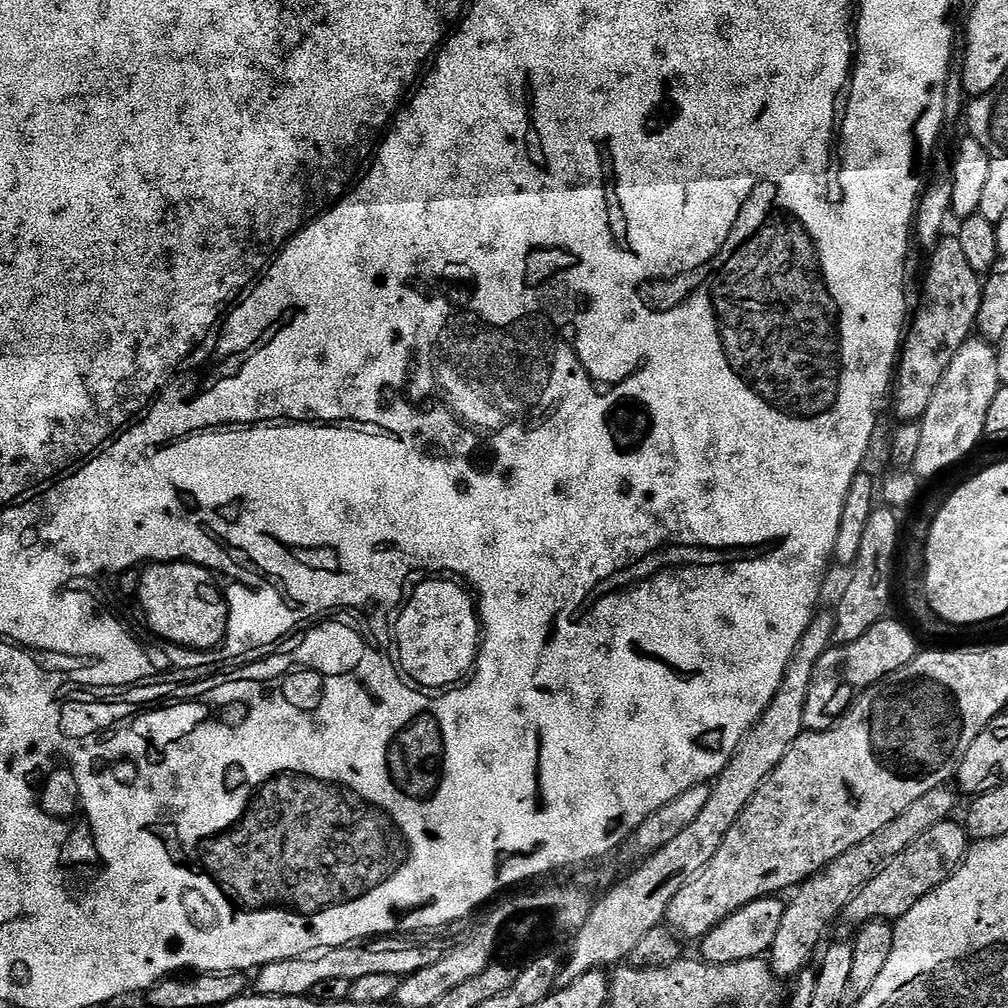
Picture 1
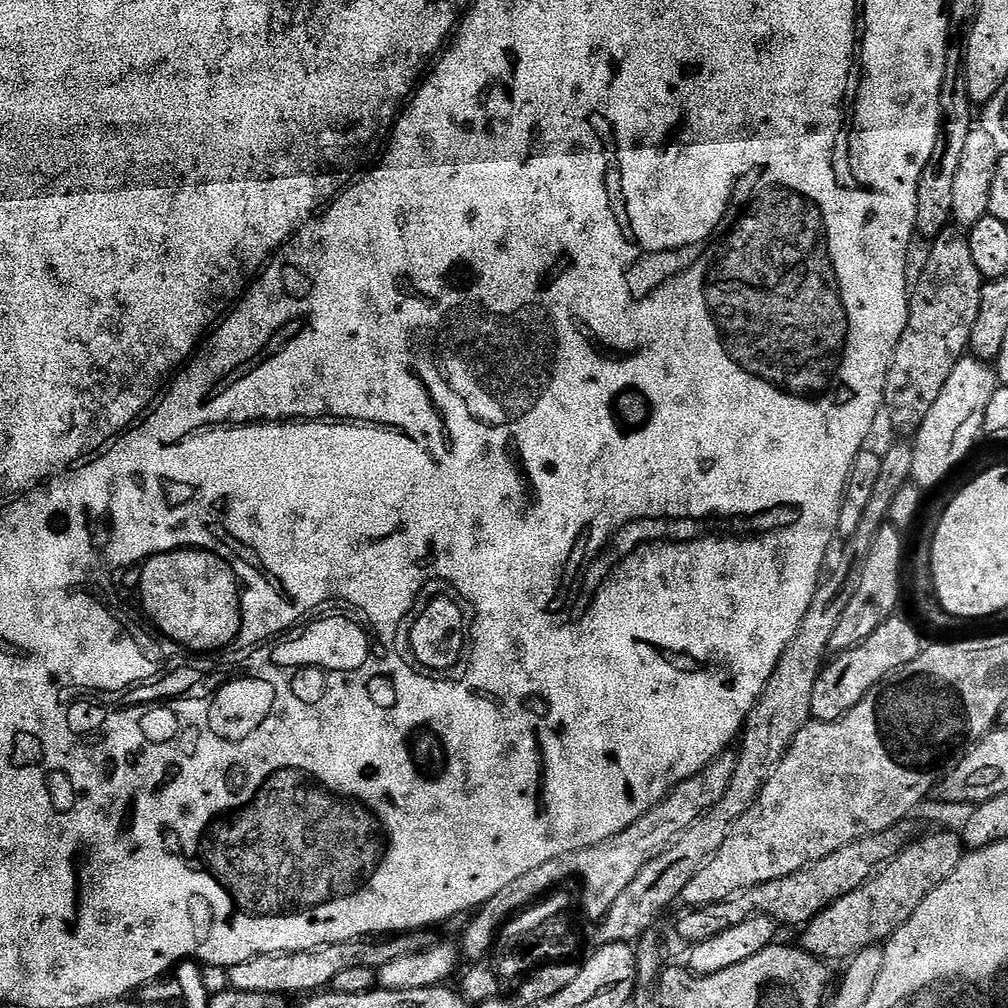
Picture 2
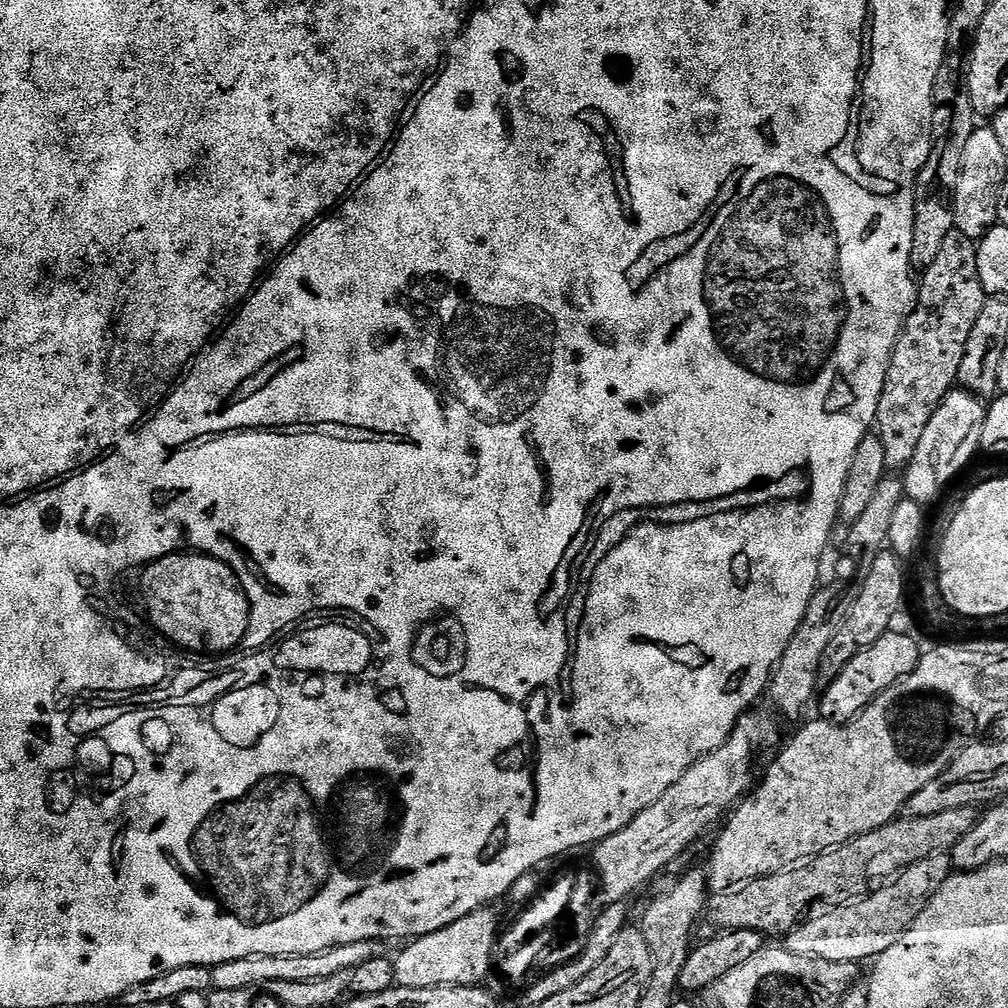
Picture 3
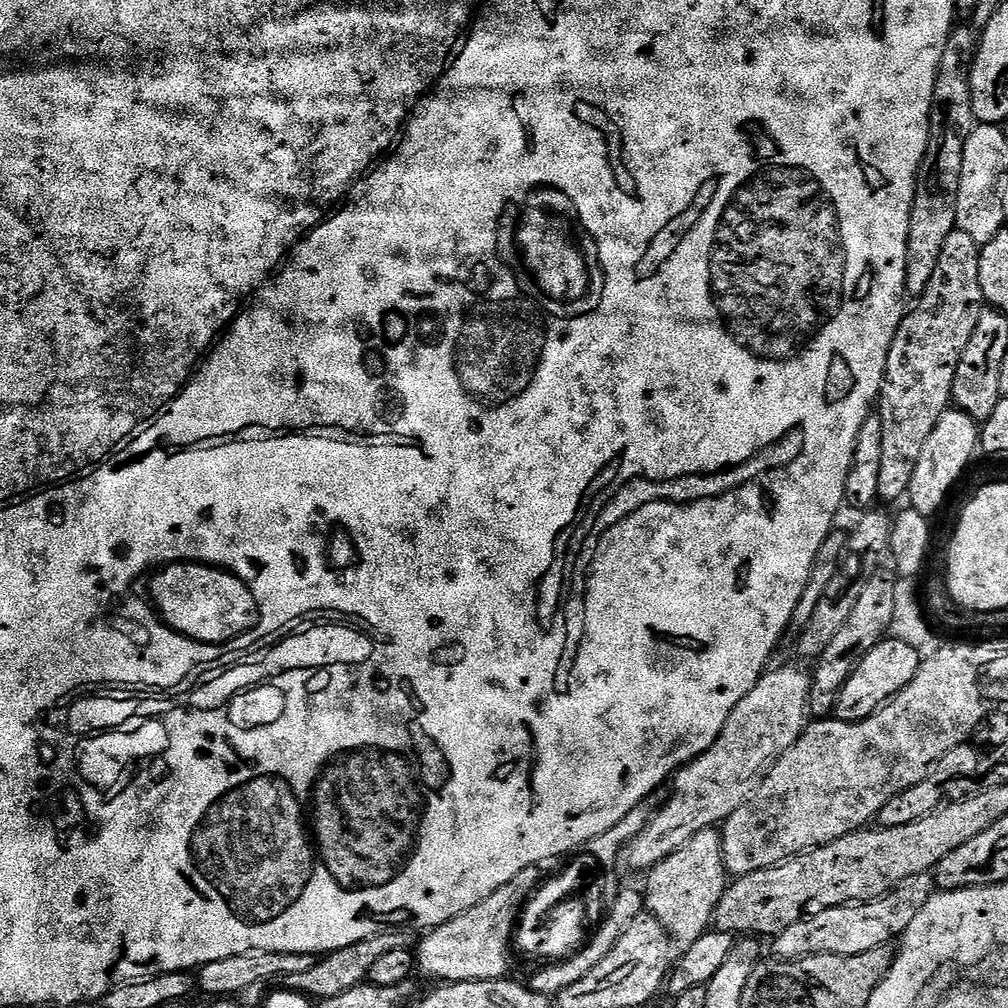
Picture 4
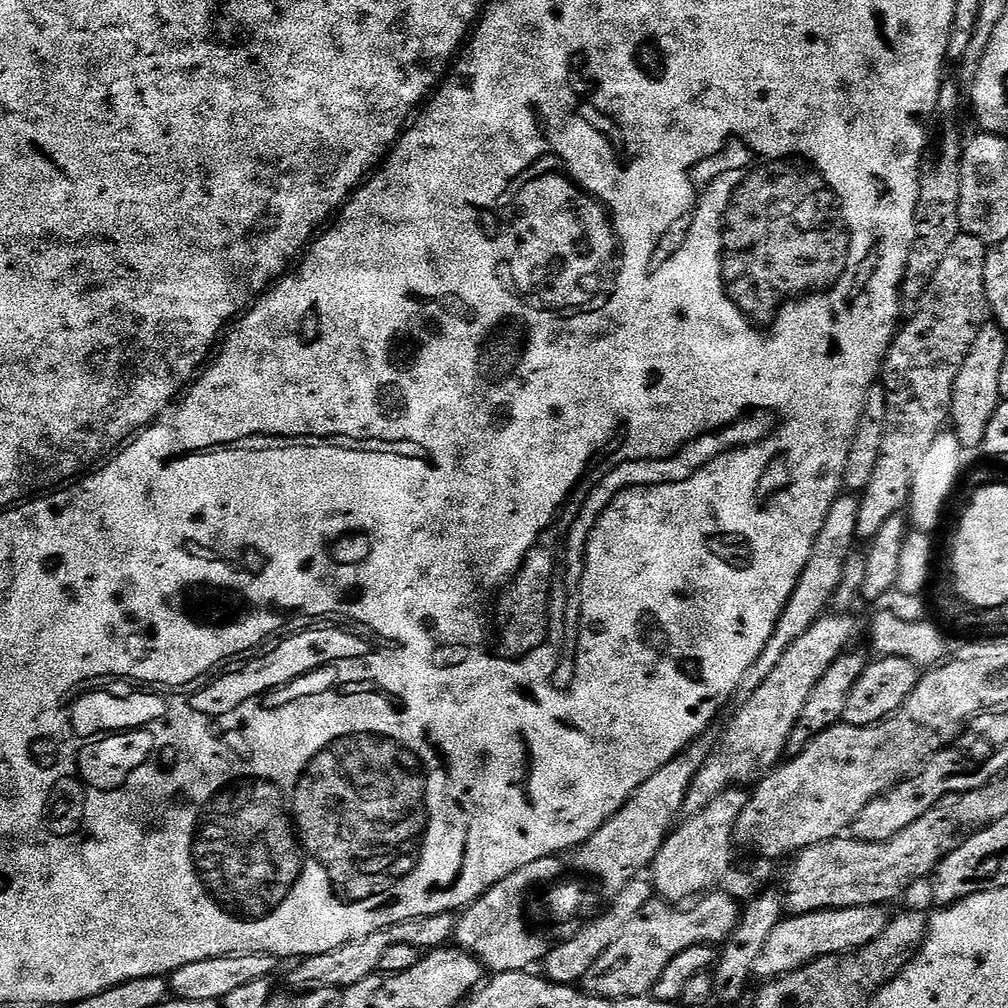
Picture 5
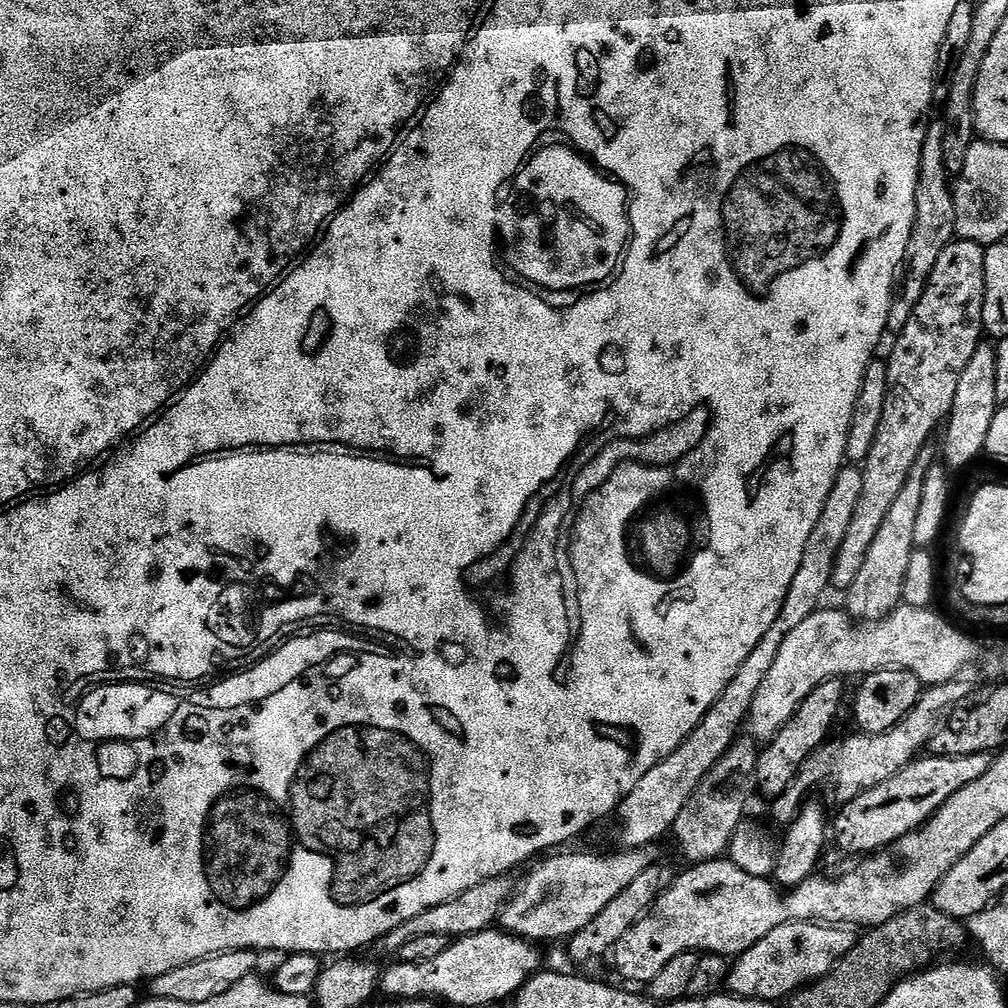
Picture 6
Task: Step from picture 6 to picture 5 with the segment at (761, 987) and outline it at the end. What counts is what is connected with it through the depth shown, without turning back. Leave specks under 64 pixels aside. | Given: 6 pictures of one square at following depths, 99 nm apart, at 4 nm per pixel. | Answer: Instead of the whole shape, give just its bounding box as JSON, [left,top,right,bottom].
[755,904,890,978]

